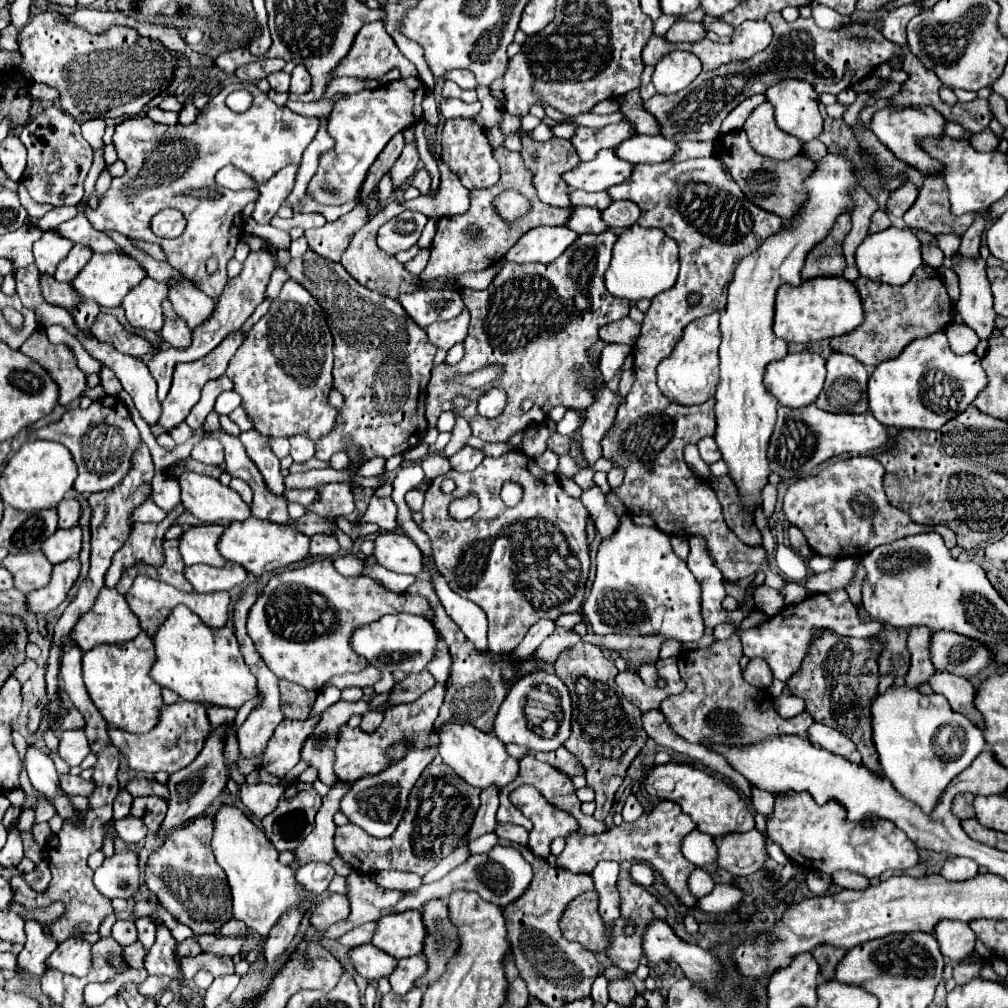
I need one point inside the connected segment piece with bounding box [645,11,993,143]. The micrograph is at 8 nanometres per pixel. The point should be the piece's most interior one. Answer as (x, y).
(831, 61)

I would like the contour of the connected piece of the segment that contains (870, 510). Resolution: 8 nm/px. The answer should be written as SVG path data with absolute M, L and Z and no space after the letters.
M869 455L847 457L831 463L817 475L805 477L789 485L783 501L787 521L803 531L807 543L817 555L825 557L859 557L879 545L893 543L907 535L917 535L933 529L939 533L949 549L955 547L955 533L945 525L917 525L907 513L891 507L883 491L883 465Z

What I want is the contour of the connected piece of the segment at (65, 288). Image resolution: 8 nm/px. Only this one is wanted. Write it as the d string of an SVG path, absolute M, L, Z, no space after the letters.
M51 275L41 277L41 291L47 303L59 305L65 309L73 309L81 301L81 297L75 293L75 289L69 283L59 283Z

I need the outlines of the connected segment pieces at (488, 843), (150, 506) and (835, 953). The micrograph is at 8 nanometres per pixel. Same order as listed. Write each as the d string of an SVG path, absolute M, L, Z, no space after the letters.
M487 833L475 841L469 843L469 855L477 855L477 853L487 853L497 845L497 835L495 833Z
M149 497L147 501L143 501L143 505L139 505L139 509L131 511L131 521L161 521L165 519L165 511Z
M821 945L813 951L813 957L815 961L819 963L821 967L821 977L825 981L831 981L835 979L835 969L837 969L837 963L841 961L841 957L845 955L847 951L843 949L835 949L835 947L829 947L829 945Z

